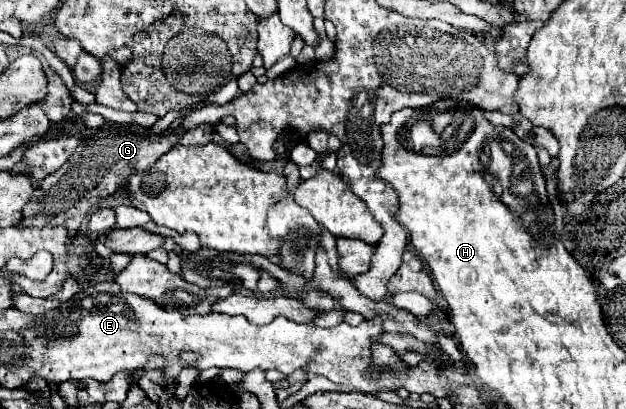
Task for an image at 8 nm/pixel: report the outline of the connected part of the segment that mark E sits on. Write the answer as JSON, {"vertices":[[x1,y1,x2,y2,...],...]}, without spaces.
{"vertices":[[115,281,87,285,73,299,35,319,37,327,33,327,33,337,25,341,29,353,23,361,37,377,55,385,81,379,107,381,119,371,141,369,151,355,175,361,183,351,191,351,201,357,197,369,231,367,247,373,259,367,289,375,295,369,307,367,315,375,323,375,337,385,347,385,361,393,397,391,403,387,405,365,401,359,387,345,371,341,371,337,383,333,381,319,369,319,357,327,339,323,321,329,311,323,299,325,285,317,277,317,263,327,249,323,245,315,209,313,181,317,181,313,167,313,149,299,137,295,123,297]]}

